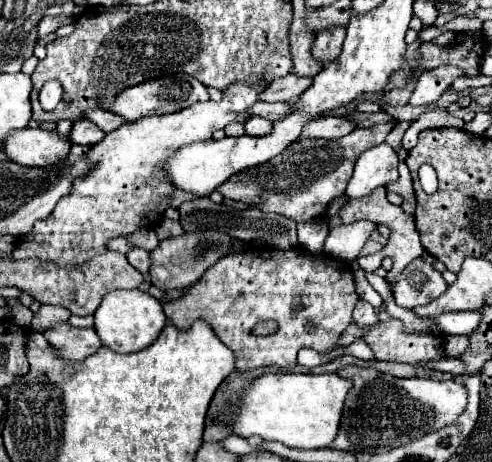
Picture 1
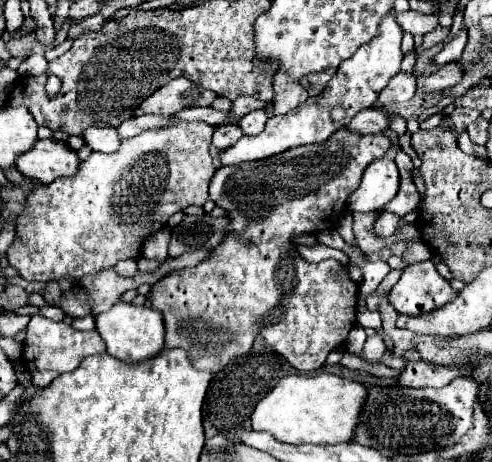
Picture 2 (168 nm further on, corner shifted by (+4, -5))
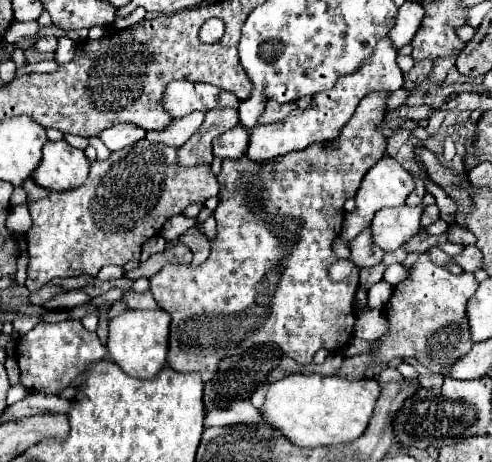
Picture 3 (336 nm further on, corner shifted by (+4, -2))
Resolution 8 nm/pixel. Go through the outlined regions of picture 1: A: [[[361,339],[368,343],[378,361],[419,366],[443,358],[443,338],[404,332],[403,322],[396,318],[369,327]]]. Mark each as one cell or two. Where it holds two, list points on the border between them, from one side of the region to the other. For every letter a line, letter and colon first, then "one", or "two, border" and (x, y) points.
A: one

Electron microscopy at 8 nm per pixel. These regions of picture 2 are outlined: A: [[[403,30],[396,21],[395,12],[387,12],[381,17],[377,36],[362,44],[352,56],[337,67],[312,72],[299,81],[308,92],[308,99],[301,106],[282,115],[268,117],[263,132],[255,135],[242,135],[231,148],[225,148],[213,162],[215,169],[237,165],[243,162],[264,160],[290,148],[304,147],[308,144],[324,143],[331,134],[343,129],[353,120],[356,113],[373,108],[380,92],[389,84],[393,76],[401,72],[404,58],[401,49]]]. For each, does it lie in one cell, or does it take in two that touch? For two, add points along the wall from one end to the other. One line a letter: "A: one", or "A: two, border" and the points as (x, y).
A: two, border (337, 67), (335, 74), (321, 92), (309, 96)

